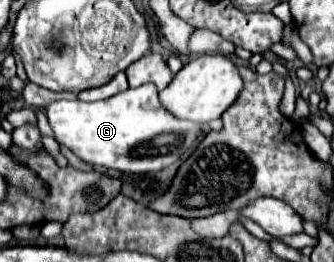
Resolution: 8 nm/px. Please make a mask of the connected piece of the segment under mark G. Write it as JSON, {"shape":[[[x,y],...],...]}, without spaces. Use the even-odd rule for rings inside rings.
{"shape":[[[145,83],[137,89],[127,89],[103,101],[55,101],[47,107],[47,119],[55,139],[69,147],[79,159],[93,167],[117,169],[123,173],[149,173],[161,171],[191,149],[195,139],[205,133],[207,125],[175,119],[159,103],[157,89]]]}

